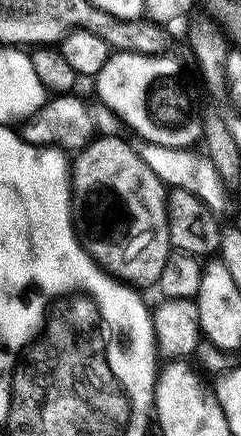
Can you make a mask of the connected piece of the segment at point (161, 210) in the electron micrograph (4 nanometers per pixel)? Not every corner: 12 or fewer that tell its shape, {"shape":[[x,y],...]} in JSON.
{"shape":[[123,137],[74,154],[71,220],[116,280],[158,286],[168,186]]}

